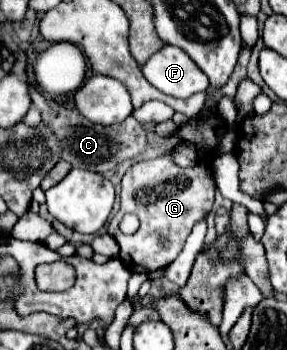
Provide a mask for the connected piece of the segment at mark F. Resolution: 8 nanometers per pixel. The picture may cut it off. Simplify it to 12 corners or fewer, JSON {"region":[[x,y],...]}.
{"region":[[182,49],[154,53],[142,67],[150,85],[178,99],[208,89]]}

